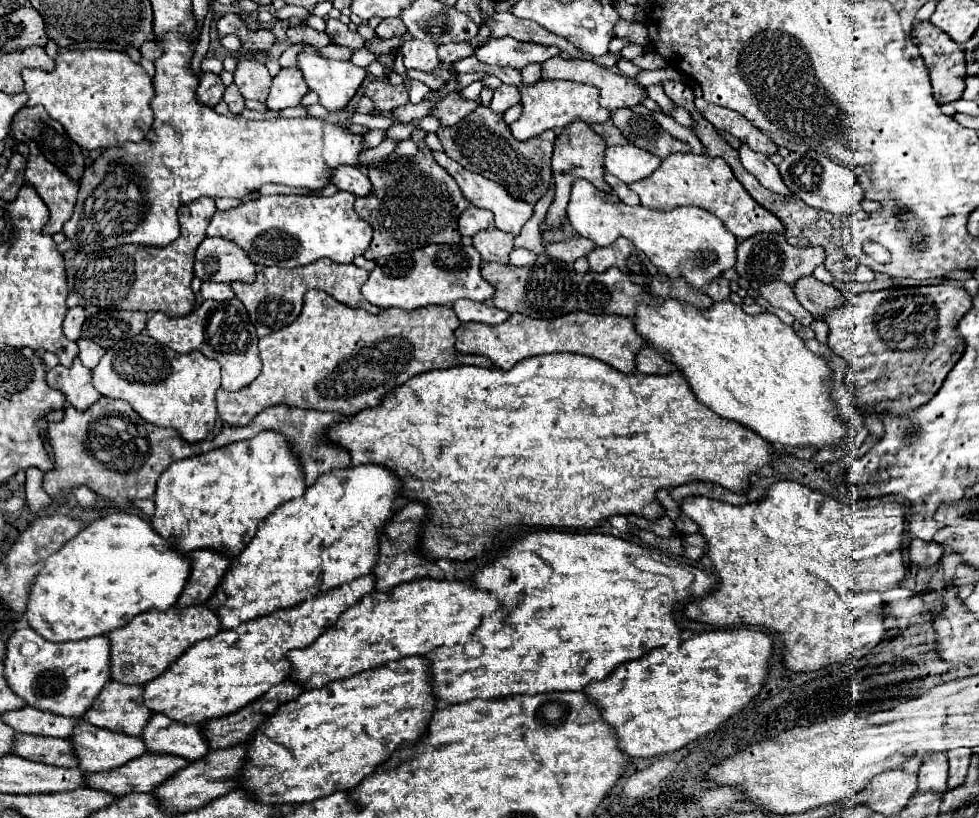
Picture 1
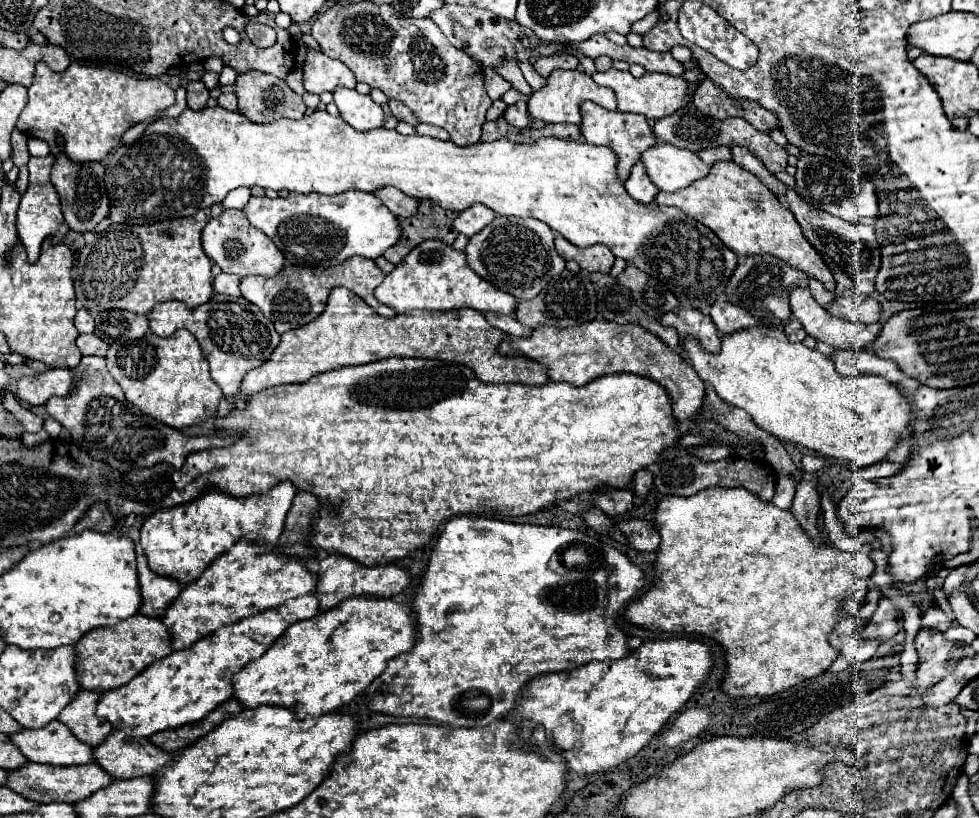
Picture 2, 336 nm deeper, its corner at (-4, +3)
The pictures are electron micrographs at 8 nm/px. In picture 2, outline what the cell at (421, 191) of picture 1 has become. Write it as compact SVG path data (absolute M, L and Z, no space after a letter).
M422 200L418 214L412 220L400 220L404 236L400 238L400 244L394 244L384 252L384 258L392 264L400 264L400 260L424 240L440 240L452 244L458 234L452 228L452 220L456 216L458 214L452 210L444 210L430 200Z

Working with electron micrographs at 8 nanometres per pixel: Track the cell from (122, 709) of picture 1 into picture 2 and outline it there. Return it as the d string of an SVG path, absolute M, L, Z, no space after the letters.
M82 690L58 716L68 730L84 744L96 748L112 732L112 724L94 716L98 704L98 692Z

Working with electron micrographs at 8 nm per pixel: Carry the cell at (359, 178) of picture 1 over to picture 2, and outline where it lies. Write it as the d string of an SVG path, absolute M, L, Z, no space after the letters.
M382 188L382 192L376 192L376 196L390 208L390 212L394 212L396 216L402 218L412 218L418 212L418 200L406 196L404 192L400 192L398 188Z

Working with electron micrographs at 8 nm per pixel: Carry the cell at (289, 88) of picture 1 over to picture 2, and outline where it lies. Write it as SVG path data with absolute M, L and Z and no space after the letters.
M308 48L308 60L304 64L304 88L312 94L334 92L338 86L354 88L356 78L354 74L334 58L328 58L322 52Z

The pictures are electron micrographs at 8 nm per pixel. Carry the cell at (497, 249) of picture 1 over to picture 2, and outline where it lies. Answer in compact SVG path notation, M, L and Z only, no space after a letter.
M496 216L492 224L474 234L466 246L468 266L486 282L518 300L536 298L546 284L564 270L564 258L554 250L554 232L548 224L534 218Z

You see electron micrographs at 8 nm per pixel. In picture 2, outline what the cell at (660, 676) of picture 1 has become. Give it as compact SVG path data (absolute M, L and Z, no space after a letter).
M668 638L650 640L640 648L630 652L622 660L608 662L588 662L574 670L548 672L534 676L520 692L520 702L508 712L506 720L520 728L518 736L528 742L536 726L544 726L546 734L554 740L556 750L564 756L568 772L576 774L596 774L618 766L620 762L632 758L642 750L698 690L712 668L712 652L706 644L688 638Z

